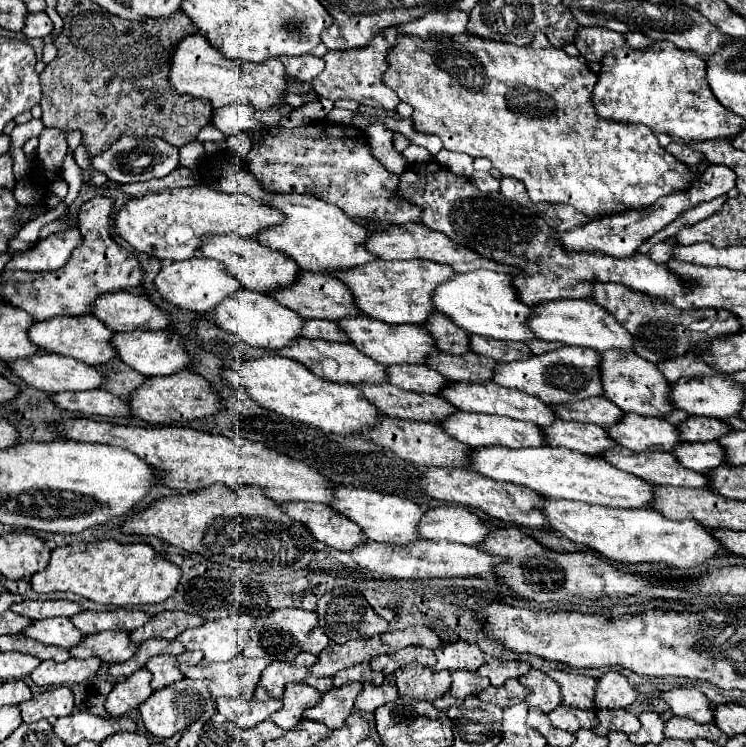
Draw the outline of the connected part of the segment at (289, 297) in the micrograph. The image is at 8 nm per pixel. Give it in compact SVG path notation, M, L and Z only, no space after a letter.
M305 272L305 276L301 276L301 284L293 284L293 288L289 288L289 292L277 292L277 296L273 296L273 298L277 298L279 304L285 304L287 308L305 316L305 320L339 322L349 316L361 316L361 310L355 306L353 292L347 288L347 284L343 284L335 276L333 276L333 280L329 280L329 276L309 276L309 272Z

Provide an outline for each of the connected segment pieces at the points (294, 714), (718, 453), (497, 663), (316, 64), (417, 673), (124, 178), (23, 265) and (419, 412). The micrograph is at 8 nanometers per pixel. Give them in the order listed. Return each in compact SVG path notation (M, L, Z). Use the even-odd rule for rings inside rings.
M289 684L283 696L283 708L271 716L271 720L283 728L291 730L303 718L303 712L321 702L321 694L307 684Z
M685 442L677 452L673 452L685 468L693 468L695 472L709 472L727 462L727 452L719 442Z
M489 658L479 670L479 676L487 676L491 680L493 686L503 686L509 678L519 678L521 674L525 674L525 662L505 662L499 658Z
M313 54L293 56L293 58L285 56L285 58L281 58L281 62L285 64L287 76L291 76L295 80L301 80L301 82L311 82L325 68L325 60L317 58Z
M407 664L395 672L401 698L433 702L451 688L451 672L433 672L421 664Z
M123 136L117 140L109 150L105 150L101 156L95 156L91 160L93 168L103 170L109 180L131 184L131 182L145 182L151 178L165 178L175 168L179 168L179 150L171 146L169 142L161 138L129 138Z
M77 228L61 232L61 234L51 234L45 240L39 240L33 248L25 252L17 252L11 258L11 262L3 268L3 272L7 270L25 270L25 272L57 270L69 260L71 252L79 248L81 242L83 242L83 236Z
M363 384L359 388L363 390L369 402L373 402L381 412L385 412L391 418L439 424L441 420L457 412L457 408L441 396L417 394L417 392L397 388L393 384L381 384L381 386Z

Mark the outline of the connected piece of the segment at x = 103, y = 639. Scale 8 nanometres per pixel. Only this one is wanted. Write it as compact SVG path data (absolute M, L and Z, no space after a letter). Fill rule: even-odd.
M101 632L87 636L77 648L71 648L75 658L91 658L97 656L107 664L125 662L137 652L137 644L129 638L127 632Z

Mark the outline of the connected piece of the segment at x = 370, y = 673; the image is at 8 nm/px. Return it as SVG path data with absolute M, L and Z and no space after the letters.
M357 664L353 668L347 668L347 670L341 670L333 676L333 686L343 686L343 684L349 684L349 682L359 682L359 684L365 684L365 682L373 682L377 686L381 686L381 682L385 680L383 674L375 672L369 668L369 664Z

